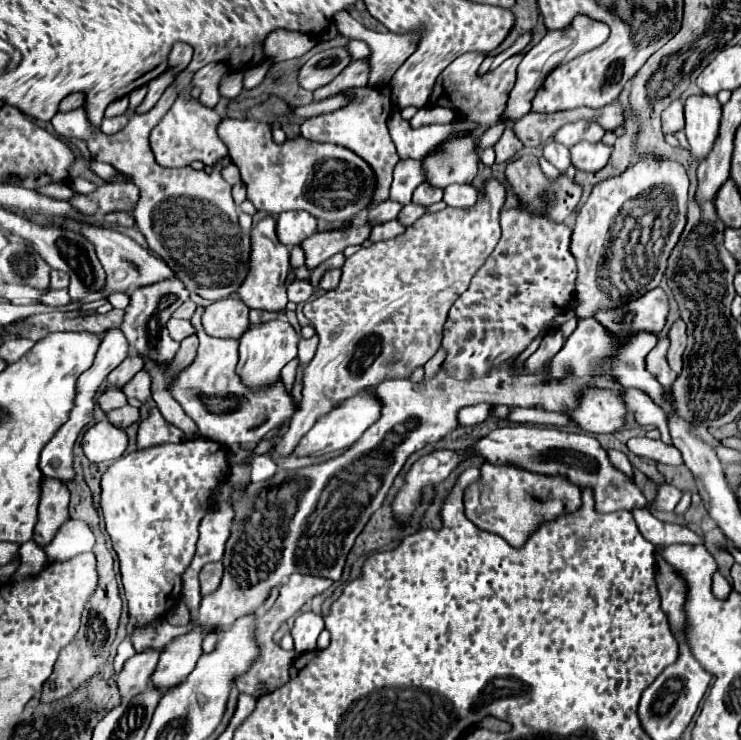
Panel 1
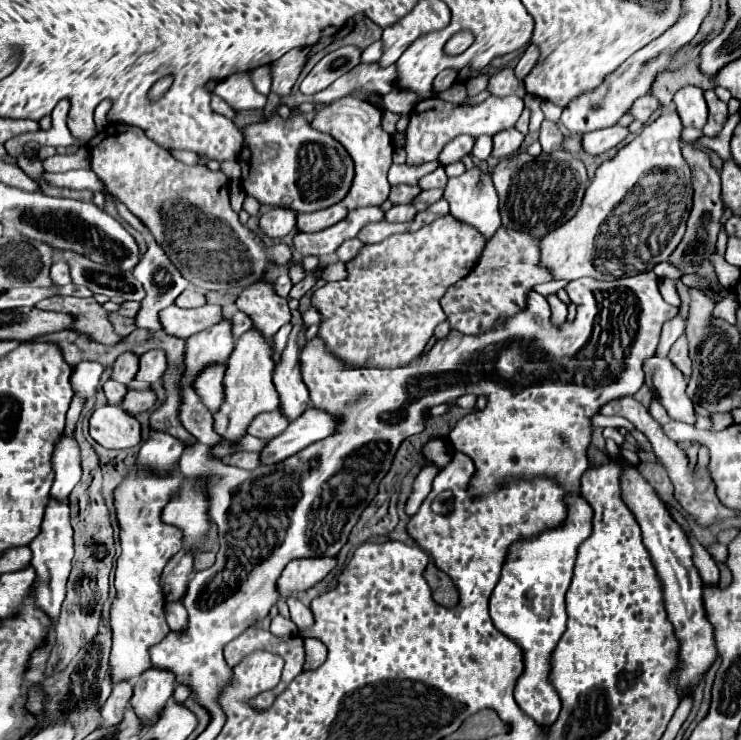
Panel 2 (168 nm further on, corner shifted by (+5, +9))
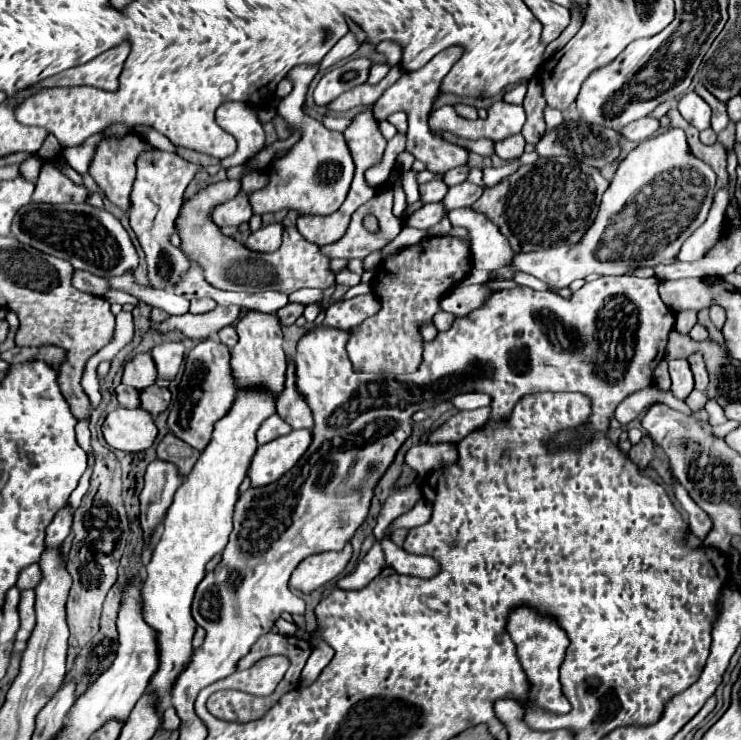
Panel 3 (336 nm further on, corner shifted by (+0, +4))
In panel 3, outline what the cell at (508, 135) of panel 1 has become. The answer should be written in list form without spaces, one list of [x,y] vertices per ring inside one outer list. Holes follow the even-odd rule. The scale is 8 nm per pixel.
[[[515,134],[515,136],[509,136],[509,138],[503,138],[503,140],[495,142],[495,152],[505,162],[517,160],[523,154],[523,148],[525,148],[525,138],[521,134]]]

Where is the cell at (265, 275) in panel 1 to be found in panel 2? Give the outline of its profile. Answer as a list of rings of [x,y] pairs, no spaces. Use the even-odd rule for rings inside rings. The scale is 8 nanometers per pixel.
[[[264,277],[260,281],[256,281],[256,285],[248,285],[236,299],[236,307],[240,311],[244,311],[246,315],[252,317],[254,321],[254,327],[260,329],[266,337],[272,337],[282,325],[290,323],[290,309],[288,309],[288,303],[284,297],[272,293],[272,283],[266,281]]]

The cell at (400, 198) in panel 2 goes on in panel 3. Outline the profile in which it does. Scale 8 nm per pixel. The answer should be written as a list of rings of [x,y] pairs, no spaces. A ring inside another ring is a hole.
[[[433,178],[431,182],[419,186],[421,202],[425,202],[425,204],[439,202],[441,198],[445,198],[445,190],[449,190],[449,186],[443,182],[443,178]]]

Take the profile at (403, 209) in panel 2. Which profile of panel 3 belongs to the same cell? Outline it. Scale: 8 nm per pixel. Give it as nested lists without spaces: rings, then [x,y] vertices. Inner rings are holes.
[[[435,202],[435,204],[425,204],[421,210],[413,212],[407,220],[407,224],[411,228],[419,228],[419,230],[427,230],[435,224],[439,224],[443,218],[447,216],[447,210],[445,206],[441,206],[441,202]]]

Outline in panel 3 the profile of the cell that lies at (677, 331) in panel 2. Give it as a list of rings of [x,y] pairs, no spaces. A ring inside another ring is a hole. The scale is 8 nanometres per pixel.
[[[683,310],[677,314],[675,330],[681,334],[689,334],[689,330],[697,324],[697,312],[695,310]]]

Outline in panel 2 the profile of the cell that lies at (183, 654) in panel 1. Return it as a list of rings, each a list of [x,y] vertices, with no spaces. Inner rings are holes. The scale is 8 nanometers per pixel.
[[[146,669],[134,681],[134,695],[130,705],[144,723],[152,723],[176,687],[176,675],[168,669]]]

